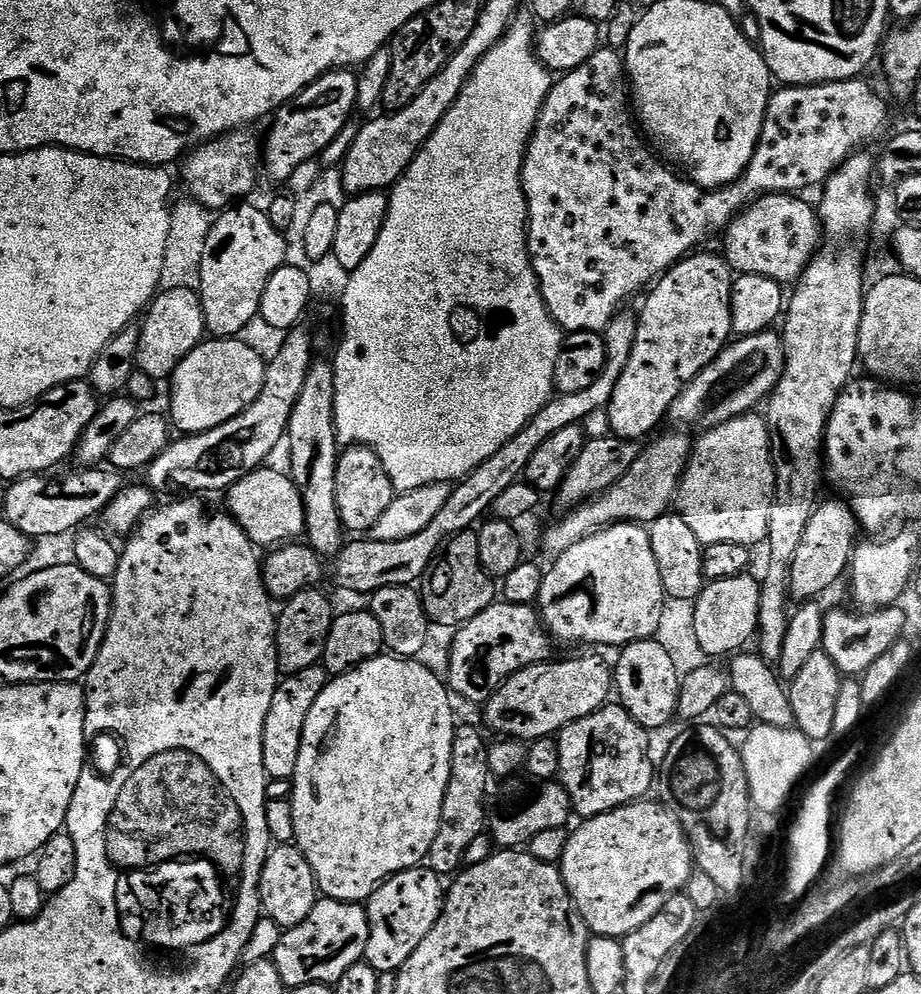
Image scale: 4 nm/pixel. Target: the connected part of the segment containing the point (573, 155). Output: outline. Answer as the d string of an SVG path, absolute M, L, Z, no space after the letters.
M602 46L582 66L578 66L573 72L563 73L553 83L548 91L547 98L540 111L540 117L536 119L536 128L532 132L532 139L528 142L528 150L524 154L524 169L520 172L520 179L524 181L524 197L528 203L528 256L532 260L532 269L540 283L540 293L546 302L546 310L554 318L554 322L565 333L570 332L599 332L603 333L608 323L613 320L617 312L639 288L647 289L657 278L663 276L668 269L674 267L689 254L695 253L700 243L707 236L723 233L731 224L735 216L739 216L749 204L760 199L761 196L773 196L776 192L789 194L803 193L803 188L812 188L823 185L824 181L858 151L865 147L867 140L872 140L883 130L888 120L888 104L880 97L880 92L868 81L868 78L854 80L839 80L829 84L797 84L795 86L780 86L773 91L768 99L766 118L762 126L762 134L758 146L754 150L754 158L750 158L748 168L732 184L724 188L705 190L693 184L687 178L675 176L673 169L649 145L645 137L638 131L634 123L631 111L624 109L626 104L626 69L623 55L612 47Z

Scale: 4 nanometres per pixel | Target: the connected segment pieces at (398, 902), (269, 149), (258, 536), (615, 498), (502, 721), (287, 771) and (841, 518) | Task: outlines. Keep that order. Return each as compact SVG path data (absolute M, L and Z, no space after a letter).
M427 866L408 868L384 881L366 901L370 938L366 942L364 960L376 972L400 971L406 958L418 950L422 938L434 930L444 909L446 884Z
M333 70L303 88L275 113L276 125L268 132L262 144L262 168L272 180L288 182L294 170L308 161L315 161L320 153L338 138L342 126L353 119L357 111L357 73L352 70Z
M261 466L256 471L246 474L226 493L226 499L228 499L226 511L228 515L238 522L238 526L242 526L242 530L252 540L253 544L264 550L272 550L277 546L299 541L305 535L303 500L295 486L295 482L292 481L292 477L287 471L279 472L276 468L268 467Z
M668 430L665 436L658 437L649 448L645 447L633 465L606 492L565 511L564 517L557 524L550 525L544 532L545 550L552 552L553 557L561 556L570 550L570 546L574 546L574 542L600 528L607 528L609 524L653 524L673 507L693 447L691 435L680 430Z
M600 656L555 660L532 664L521 672L515 672L486 701L482 716L486 724L488 720L489 726L497 732L497 737L511 738L516 742L543 741L609 703L614 692L614 672L609 661L607 664Z
M315 664L306 670L298 670L298 674L293 676L284 676L277 684L270 702L270 714L266 714L266 726L262 730L264 769L273 781L291 781L298 766L298 754L302 750L302 730L306 730L306 717L310 715L314 702L318 702L318 694L322 694L329 679L329 672L320 664Z
M843 499L828 500L817 503L806 531L802 534L802 542L798 545L798 554L794 554L794 566L790 570L788 591L791 599L796 602L808 602L820 598L827 588L836 584L840 575L849 571L852 553L858 547L856 532L858 525L856 515Z

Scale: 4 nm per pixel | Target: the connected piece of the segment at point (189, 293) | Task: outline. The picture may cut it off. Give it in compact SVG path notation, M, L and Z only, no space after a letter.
M190 289L164 290L153 299L143 313L142 321L139 325L140 341L138 342L138 354L136 355L136 367L144 371L155 382L167 381L171 377L172 371L205 339L206 329L204 327L204 311L200 305L199 291Z

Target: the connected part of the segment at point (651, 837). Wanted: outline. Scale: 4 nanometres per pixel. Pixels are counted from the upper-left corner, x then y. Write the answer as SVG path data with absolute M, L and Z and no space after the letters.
M645 798L606 814L589 816L581 823L584 824L581 828L571 829L558 867L572 896L572 903L587 924L589 933L613 938L629 936L638 930L638 926L646 926L646 922L666 906L670 897L681 895L694 875L692 848L682 826L667 807L650 801Z

